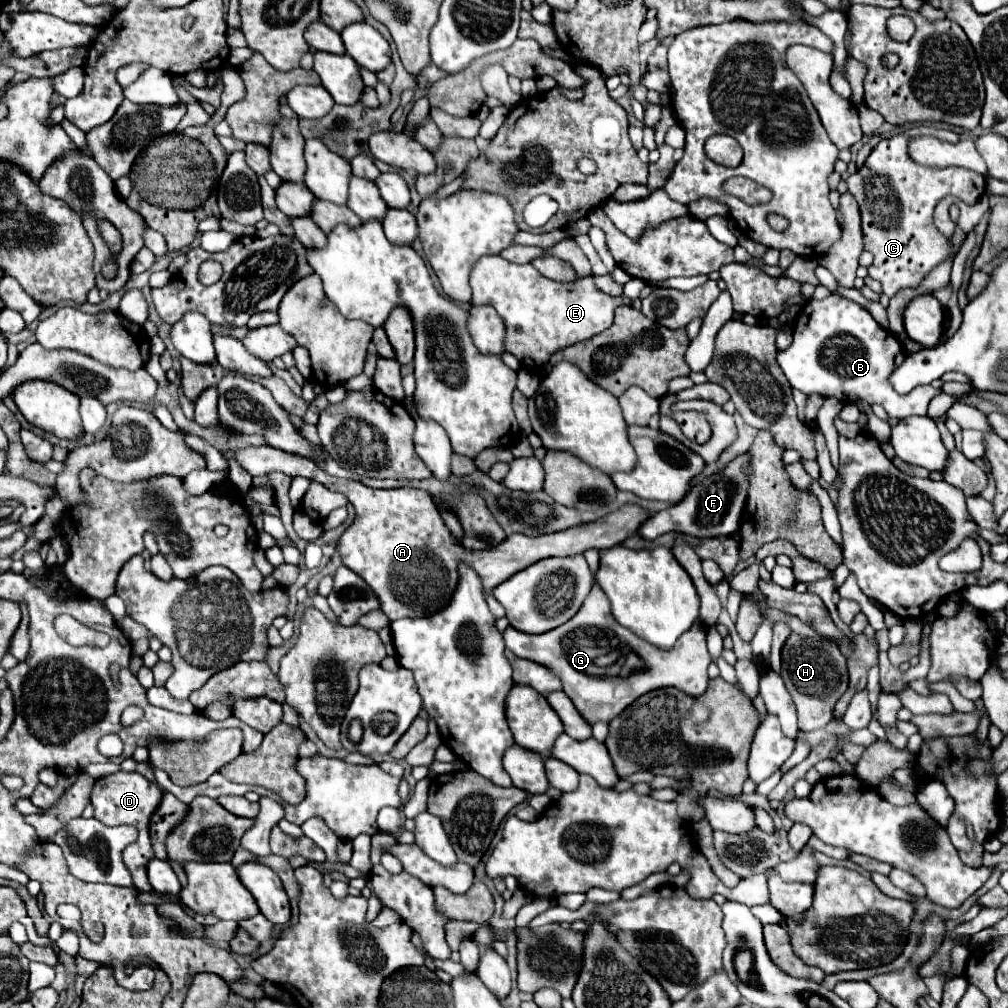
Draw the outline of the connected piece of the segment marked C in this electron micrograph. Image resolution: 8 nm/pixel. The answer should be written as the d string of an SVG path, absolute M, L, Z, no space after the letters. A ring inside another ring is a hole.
M911 127L889 139L879 141L865 165L849 175L847 193L851 193L861 209L861 229L863 229L863 249L873 253L873 265L869 267L869 277L883 285L883 295L893 297L903 287L917 287L925 273L935 265L945 261L949 253L959 247L963 237L957 237L951 245L941 231L933 225L935 205L947 197L961 197L967 205L975 205L985 193L985 177L969 169L927 169L917 165L907 155L907 143L917 135L933 135L949 143L957 143L959 135L947 129L935 127ZM897 195L897 207L895 207ZM897 209L897 219L895 219Z

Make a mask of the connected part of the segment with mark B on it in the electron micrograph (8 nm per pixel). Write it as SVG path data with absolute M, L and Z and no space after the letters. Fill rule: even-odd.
M831 295L831 305L825 301L809 301L795 321L793 343L777 353L777 363L783 369L793 389L805 395L819 393L841 401L863 399L869 405L883 405L889 417L905 419L911 415L927 415L927 405L941 389L919 385L909 395L899 395L889 385L889 373L905 361L905 353L895 335L881 329L871 313L861 305Z

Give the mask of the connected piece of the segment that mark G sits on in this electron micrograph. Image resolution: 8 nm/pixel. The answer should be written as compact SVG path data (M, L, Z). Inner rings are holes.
M595 583L579 613L565 625L541 635L527 635L507 627L503 639L507 649L511 649L517 657L535 661L555 673L581 717L589 725L595 725L599 721L613 721L613 717L617 717L637 697L657 687L677 687L679 691L693 697L705 693L709 683L707 667L711 663L711 655L705 645L705 631L707 629L703 621L695 621L693 627L677 639L673 649L657 649L615 621L609 609L609 599ZM629 657L641 659L641 669L635 667L629 671L629 667L623 667ZM619 661L621 667L613 667Z

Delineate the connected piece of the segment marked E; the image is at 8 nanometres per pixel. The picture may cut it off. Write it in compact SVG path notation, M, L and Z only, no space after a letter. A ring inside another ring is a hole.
M499 255L481 257L469 277L473 305L491 305L505 325L505 351L519 357L527 369L539 369L549 357L569 345L587 341L613 325L613 311L631 299L609 297L593 285L593 277L579 281L551 281L535 271L533 265L515 265Z

